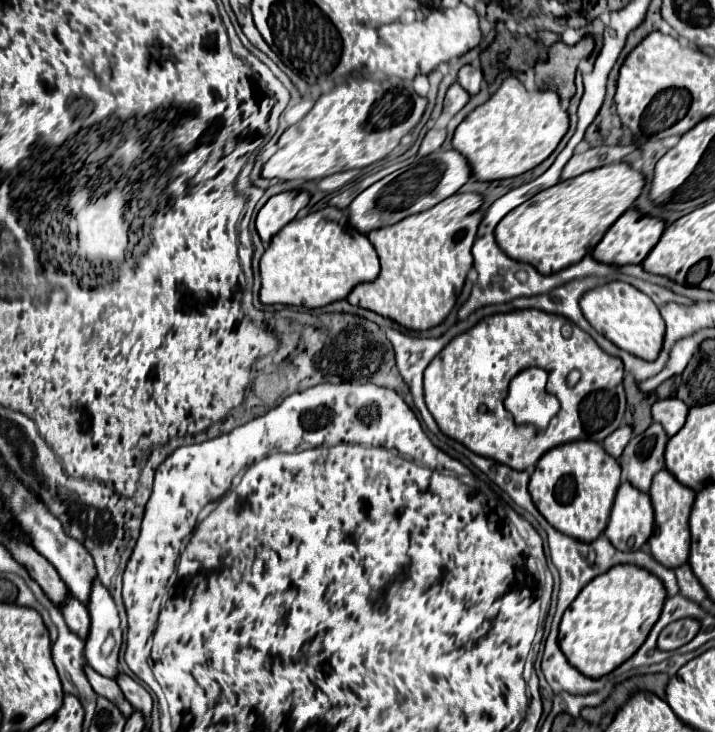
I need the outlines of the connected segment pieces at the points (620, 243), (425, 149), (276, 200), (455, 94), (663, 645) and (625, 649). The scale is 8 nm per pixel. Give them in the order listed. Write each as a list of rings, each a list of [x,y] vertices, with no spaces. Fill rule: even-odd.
[[[634,208],[624,212],[616,224],[606,232],[606,236],[600,240],[600,244],[592,250],[592,258],[602,264],[612,264],[612,266],[624,266],[624,264],[640,264],[648,252],[658,244],[666,224],[660,218],[652,216],[642,216]],[[638,218],[638,220],[636,220]]]
[[[436,128],[428,130],[428,134],[424,136],[424,140],[420,144],[418,156],[428,156],[428,154],[440,150],[440,146],[442,146],[444,140],[446,140],[446,130],[436,130]]]
[[[292,190],[272,196],[256,216],[256,232],[264,244],[270,242],[274,234],[278,234],[288,222],[296,218],[296,214],[308,204],[310,194],[306,190]]]
[[[458,82],[452,84],[446,98],[444,98],[444,112],[450,114],[450,116],[456,116],[464,108],[468,98],[470,96],[466,94],[466,90],[462,90],[462,86],[458,86]]]
[[[682,620],[682,622],[672,622],[666,626],[660,636],[658,636],[658,648],[660,650],[676,650],[690,642],[698,632],[698,622],[694,620]]]
[[[614,566],[614,570],[608,570],[606,574],[600,574],[590,584],[586,584],[580,596],[564,612],[558,628],[560,650],[566,654],[568,662],[584,676],[594,680],[606,676],[622,662],[626,662],[644,644],[648,632],[660,618],[664,600],[666,600],[666,590],[662,590],[662,582],[658,582],[654,574],[646,574],[644,570],[638,570],[638,566]]]

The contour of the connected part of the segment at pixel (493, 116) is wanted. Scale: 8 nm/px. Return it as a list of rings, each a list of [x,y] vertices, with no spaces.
[[[514,76],[506,78],[500,90],[456,128],[452,146],[460,152],[478,182],[492,182],[520,176],[542,164],[568,132],[568,112],[550,90],[528,92]]]

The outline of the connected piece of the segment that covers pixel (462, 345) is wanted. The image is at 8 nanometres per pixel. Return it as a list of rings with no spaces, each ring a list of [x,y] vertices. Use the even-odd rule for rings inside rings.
[[[526,308],[488,316],[468,332],[456,336],[426,368],[424,398],[438,428],[446,436],[458,440],[478,456],[496,460],[514,470],[526,470],[558,444],[572,440],[602,442],[612,434],[622,424],[626,410],[622,376],[622,360],[606,354],[576,324],[556,314]],[[566,322],[572,328],[568,338],[562,336]],[[530,366],[548,372],[546,390],[560,400],[560,410],[546,430],[516,424],[504,408],[510,380]],[[572,370],[580,370],[582,374],[574,388],[566,386],[566,376]]]

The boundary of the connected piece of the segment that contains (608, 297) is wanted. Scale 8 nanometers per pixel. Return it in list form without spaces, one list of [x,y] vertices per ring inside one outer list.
[[[608,282],[604,286],[588,290],[580,298],[580,310],[584,318],[592,324],[592,328],[604,334],[618,348],[650,362],[658,358],[664,342],[664,322],[658,306],[638,288],[626,282]]]

